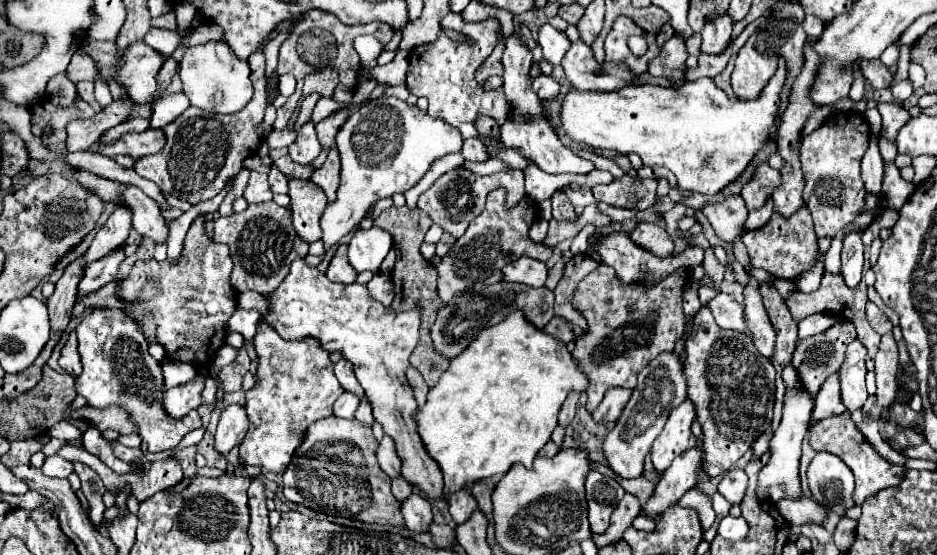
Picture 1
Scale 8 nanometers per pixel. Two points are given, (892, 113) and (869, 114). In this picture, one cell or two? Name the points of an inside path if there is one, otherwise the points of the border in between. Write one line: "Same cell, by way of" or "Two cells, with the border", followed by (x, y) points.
Two cells, with the border (877, 107), (877, 110), (879, 110), (883, 118), (883, 128), (881, 128), (880, 137)

